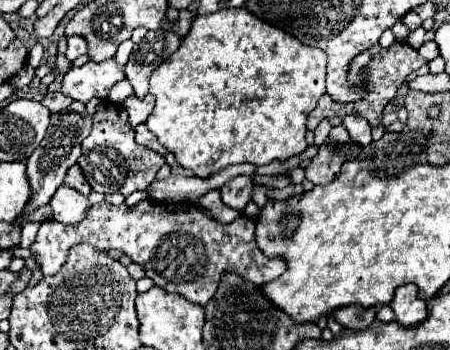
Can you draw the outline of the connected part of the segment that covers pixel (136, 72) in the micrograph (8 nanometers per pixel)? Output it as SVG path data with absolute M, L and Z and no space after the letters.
M149 31L141 43L133 47L133 53L125 65L125 77L135 89L135 95L143 99L149 89L149 75L157 69L181 43L171 31Z

